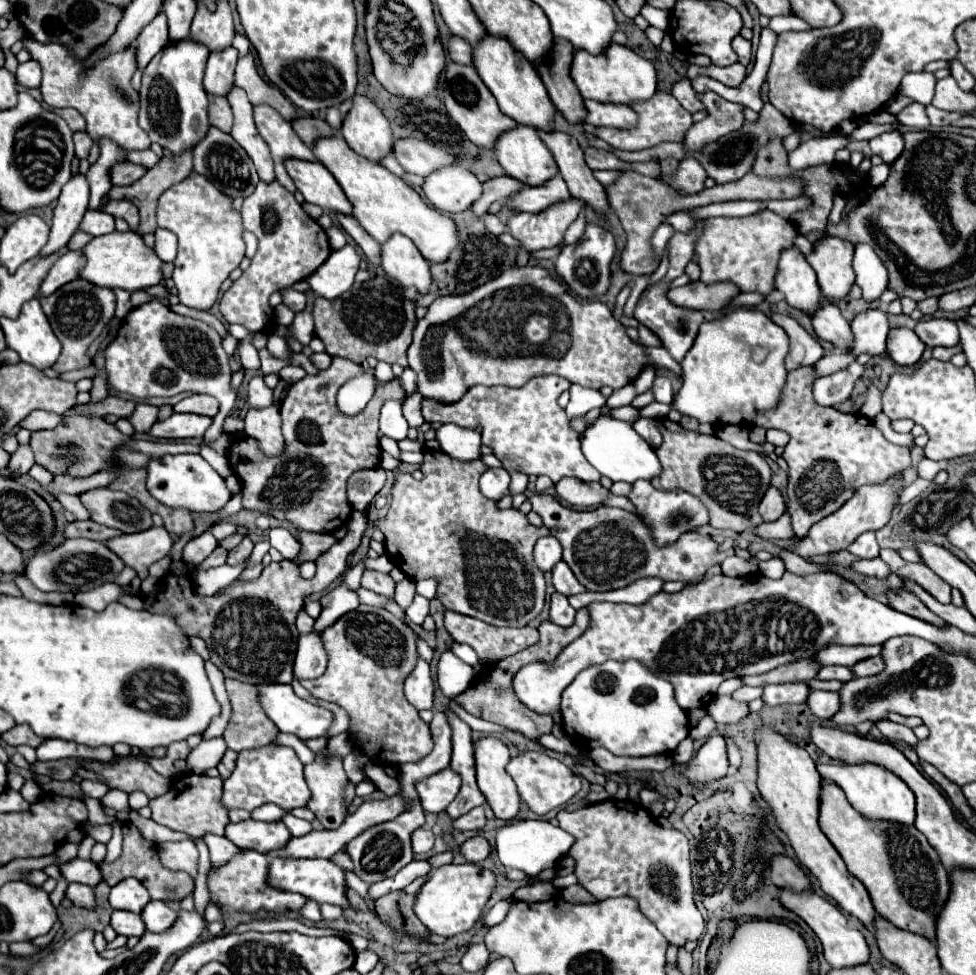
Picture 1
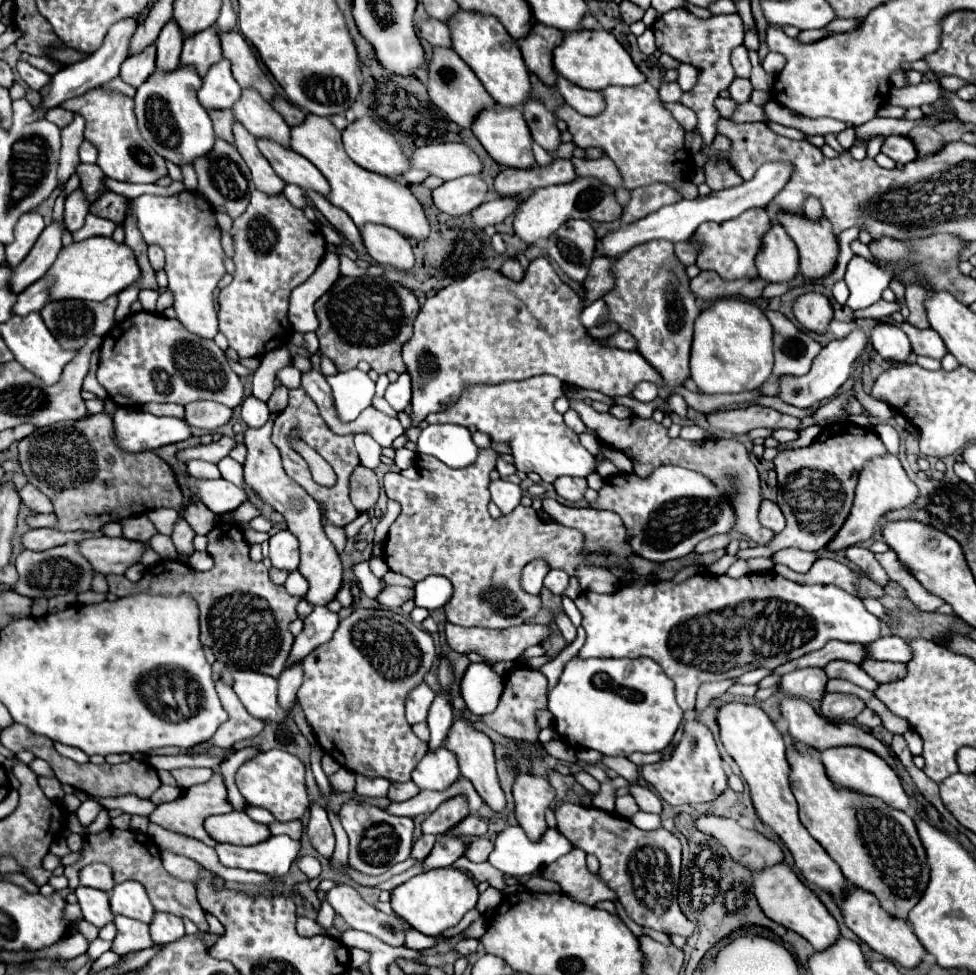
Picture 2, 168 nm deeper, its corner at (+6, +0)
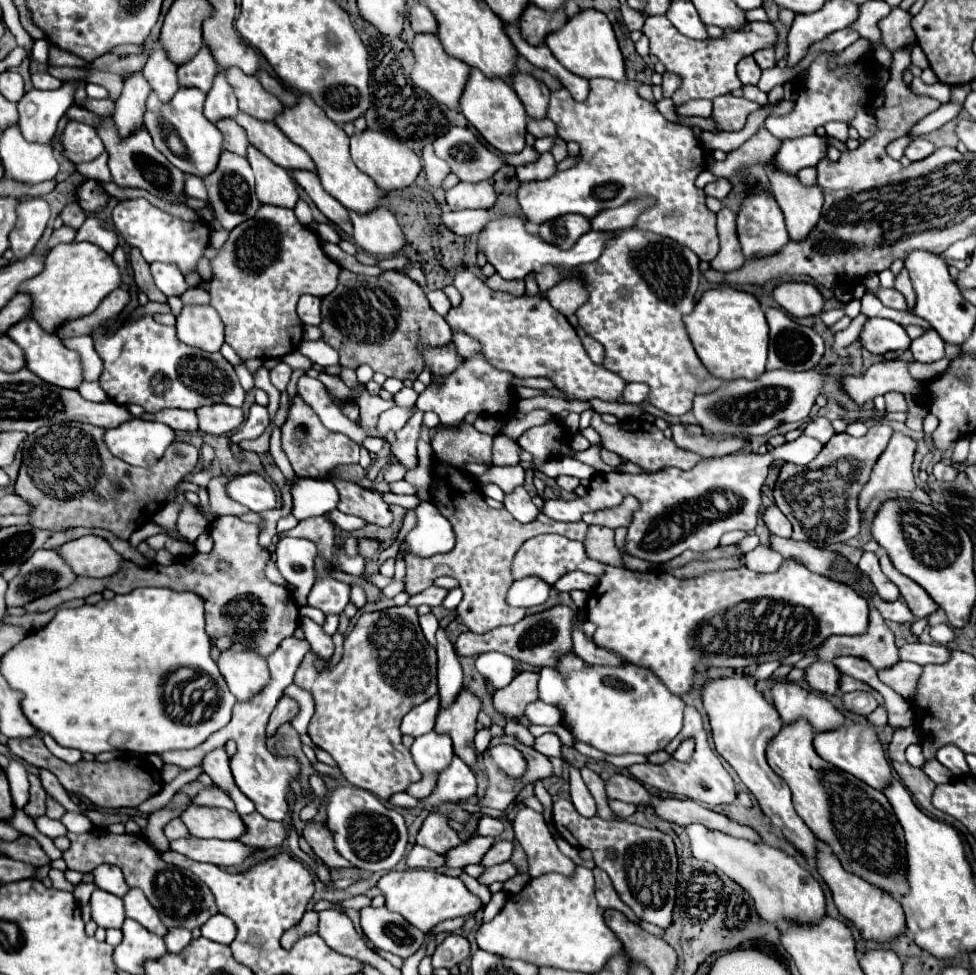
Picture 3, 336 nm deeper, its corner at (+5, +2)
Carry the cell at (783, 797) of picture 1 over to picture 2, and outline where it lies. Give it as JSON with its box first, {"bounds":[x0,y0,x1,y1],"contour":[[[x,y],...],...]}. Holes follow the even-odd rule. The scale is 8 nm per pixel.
{"bounds":[717,702,845,896],"contour":[[[727,702],[717,712],[717,726],[721,732],[721,744],[725,746],[727,754],[737,762],[745,782],[749,784],[751,800],[755,806],[757,816],[783,840],[789,852],[795,858],[795,866],[801,874],[815,882],[819,888],[833,896],[841,896],[845,886],[845,876],[841,874],[839,866],[823,852],[823,846],[811,838],[811,834],[803,828],[799,814],[797,814],[797,800],[789,786],[789,764],[785,758],[785,742],[771,718],[753,704],[747,702]]]}

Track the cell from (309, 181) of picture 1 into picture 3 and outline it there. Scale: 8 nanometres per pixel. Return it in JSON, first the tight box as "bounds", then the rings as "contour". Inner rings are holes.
{"bounds":[236,112,316,172],"contour":[[[238,112],[236,122],[248,132],[250,144],[254,144],[264,156],[268,156],[274,164],[282,166],[288,172],[294,170],[308,170],[316,172],[316,164],[304,150],[292,144],[274,122],[260,122],[248,114]]]}

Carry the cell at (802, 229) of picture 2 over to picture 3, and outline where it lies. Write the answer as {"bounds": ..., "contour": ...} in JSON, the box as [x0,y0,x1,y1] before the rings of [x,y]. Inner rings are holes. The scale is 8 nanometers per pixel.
{"bounds":[768,170,824,242],"contour":[[[768,170],[770,190],[786,218],[788,234],[794,242],[802,242],[810,236],[820,220],[824,196],[818,186],[802,186],[798,178],[784,178],[784,174],[772,174]]]}

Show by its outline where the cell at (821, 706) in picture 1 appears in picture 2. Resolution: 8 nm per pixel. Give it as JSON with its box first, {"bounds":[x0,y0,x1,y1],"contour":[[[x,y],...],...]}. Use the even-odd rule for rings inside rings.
{"bounds":[821,694,865,722],"contour":[[[825,694],[821,700],[821,712],[829,720],[851,722],[865,708],[865,702],[853,694]]]}

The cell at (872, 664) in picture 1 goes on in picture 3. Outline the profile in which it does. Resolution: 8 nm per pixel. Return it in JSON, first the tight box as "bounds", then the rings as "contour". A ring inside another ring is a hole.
{"bounds":[878,662,920,698],"contour":[[[896,662],[886,670],[878,670],[878,678],[904,698],[912,698],[916,693],[920,664],[914,662]]]}

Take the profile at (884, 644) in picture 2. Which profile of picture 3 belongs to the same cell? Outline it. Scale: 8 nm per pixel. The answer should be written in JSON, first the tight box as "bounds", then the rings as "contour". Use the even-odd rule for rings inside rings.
{"bounds":[898,642,950,664],"contour":[[[908,642],[898,648],[900,660],[916,662],[916,664],[940,664],[948,660],[950,650],[942,644],[924,644],[924,642]]]}

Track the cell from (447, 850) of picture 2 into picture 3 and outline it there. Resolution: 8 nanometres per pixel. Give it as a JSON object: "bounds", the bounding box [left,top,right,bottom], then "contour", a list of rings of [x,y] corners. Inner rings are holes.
{"bounds":[444,836,492,868],"contour":[[[470,836],[468,840],[460,842],[458,846],[450,848],[444,858],[446,858],[446,866],[452,868],[464,868],[466,864],[480,864],[480,858],[484,856],[484,850],[488,850],[488,846],[492,846],[492,838],[486,836]]]}

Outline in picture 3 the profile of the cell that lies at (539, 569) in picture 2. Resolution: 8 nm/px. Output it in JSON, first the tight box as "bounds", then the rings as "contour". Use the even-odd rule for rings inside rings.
{"bounds":[508,576,550,608],"contour":[[[534,576],[520,578],[508,590],[508,604],[522,606],[522,608],[538,606],[546,602],[548,592],[550,592],[550,586],[542,578],[534,578]]]}

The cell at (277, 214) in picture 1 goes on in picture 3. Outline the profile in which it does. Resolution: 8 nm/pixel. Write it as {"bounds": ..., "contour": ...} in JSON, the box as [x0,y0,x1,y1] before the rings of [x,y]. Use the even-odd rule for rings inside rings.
{"bounds":[210,204,340,360],"contour":[[[260,204],[254,218],[238,224],[226,244],[220,248],[218,256],[212,260],[214,280],[210,286],[210,304],[218,310],[224,326],[226,326],[226,342],[234,348],[234,352],[242,360],[250,358],[282,358],[292,350],[298,350],[302,342],[304,326],[296,314],[296,302],[302,294],[314,294],[314,296],[326,296],[336,288],[340,266],[332,262],[324,250],[318,234],[300,224],[294,210],[282,208],[282,206],[270,206]]]}

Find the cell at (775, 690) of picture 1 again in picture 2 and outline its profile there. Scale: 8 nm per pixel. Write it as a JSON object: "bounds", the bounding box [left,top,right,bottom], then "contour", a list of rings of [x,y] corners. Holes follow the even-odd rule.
{"bounds":[781,668,827,700],"contour":[[[803,668],[797,672],[789,672],[781,678],[781,692],[787,696],[803,698],[803,700],[821,700],[827,686],[827,674],[823,668]]]}

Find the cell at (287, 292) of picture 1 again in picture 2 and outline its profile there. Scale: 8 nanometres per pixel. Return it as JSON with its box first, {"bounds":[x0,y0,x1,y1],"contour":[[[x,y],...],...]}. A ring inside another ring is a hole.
{"bounds":[289,254,339,334],"contour":[[[325,254],[323,262],[315,270],[315,274],[291,292],[289,322],[293,324],[293,328],[297,332],[305,334],[305,332],[317,330],[319,320],[315,316],[313,304],[333,286],[337,276],[339,276],[339,256]]]}

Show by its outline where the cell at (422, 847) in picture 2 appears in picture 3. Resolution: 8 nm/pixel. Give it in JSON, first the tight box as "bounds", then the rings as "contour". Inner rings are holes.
{"bounds":[406,844,444,870],"contour":[[[416,844],[408,858],[406,858],[406,864],[410,868],[424,868],[424,870],[436,870],[440,866],[444,866],[444,856],[442,854],[436,854],[434,850],[426,848],[426,846],[420,846]]]}

